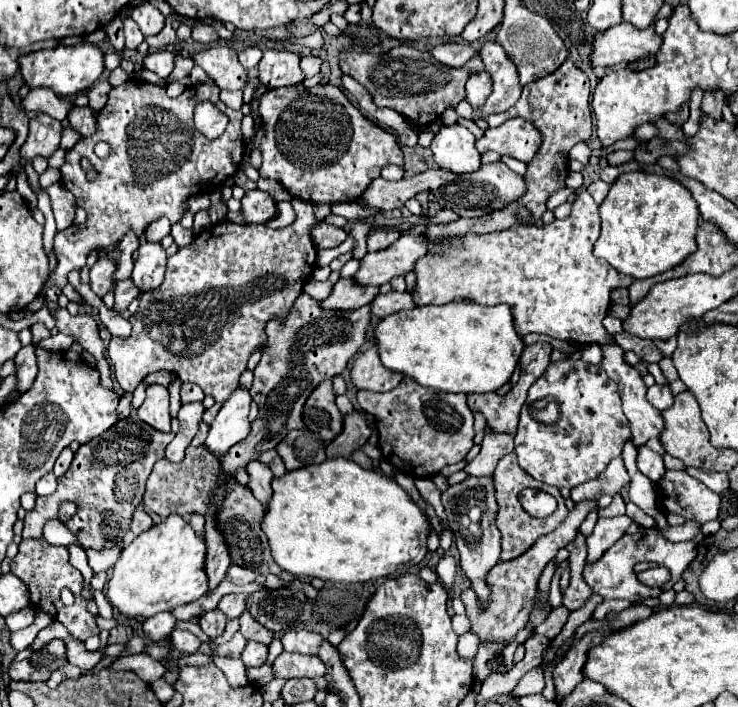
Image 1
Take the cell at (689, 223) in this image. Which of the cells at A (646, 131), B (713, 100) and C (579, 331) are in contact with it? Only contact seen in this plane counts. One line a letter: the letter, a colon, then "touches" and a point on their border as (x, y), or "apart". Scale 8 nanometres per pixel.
A: apart
B: apart
C: touches (601, 257)

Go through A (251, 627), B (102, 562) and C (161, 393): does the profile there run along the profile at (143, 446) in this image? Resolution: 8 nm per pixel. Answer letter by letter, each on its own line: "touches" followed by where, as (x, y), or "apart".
A: apart
B: touches (103, 549)
C: touches (150, 425)

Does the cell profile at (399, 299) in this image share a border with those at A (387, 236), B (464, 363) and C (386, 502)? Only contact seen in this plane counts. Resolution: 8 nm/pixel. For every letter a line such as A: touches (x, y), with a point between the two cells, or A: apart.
A: apart
B: touches (398, 311)
C: apart

